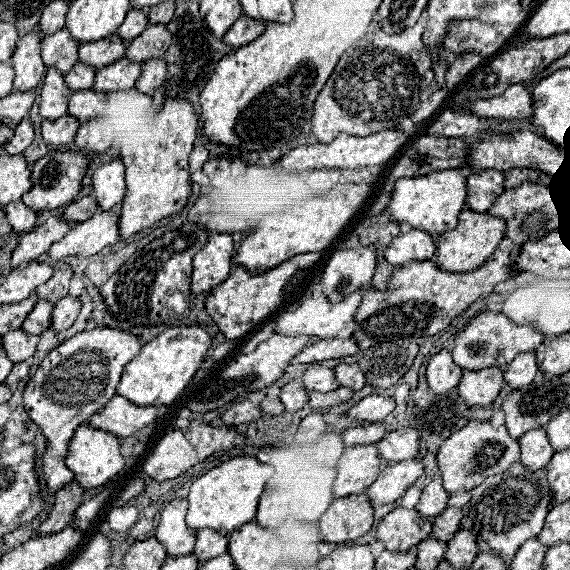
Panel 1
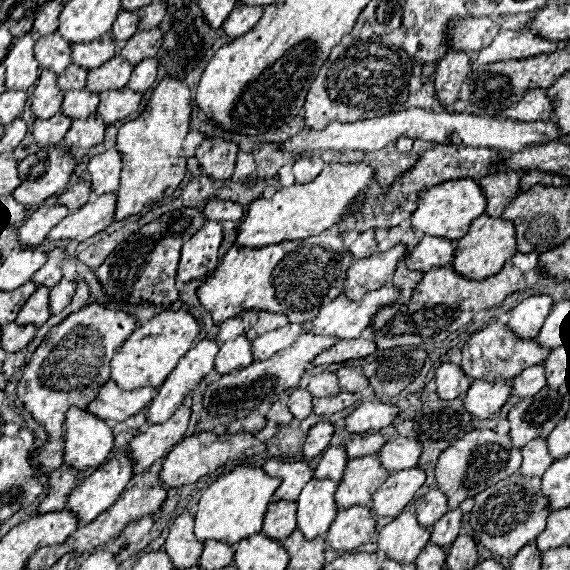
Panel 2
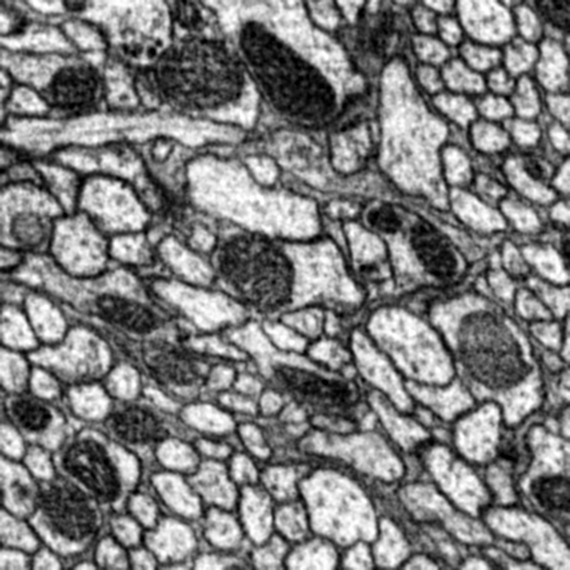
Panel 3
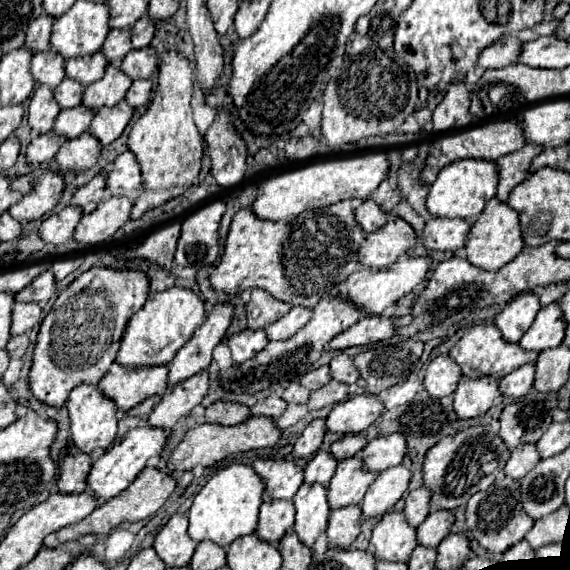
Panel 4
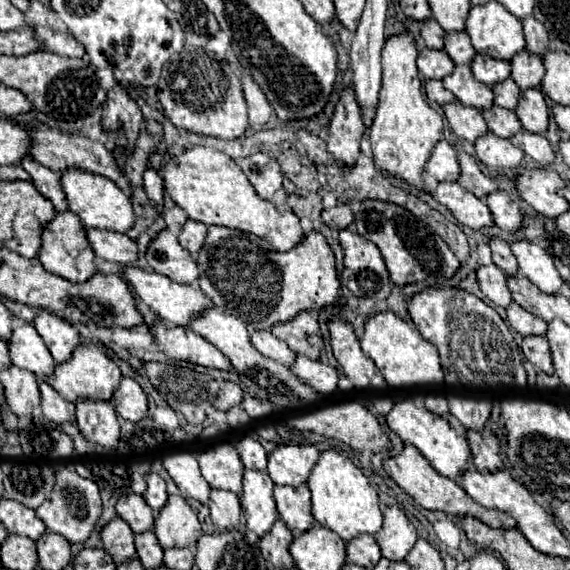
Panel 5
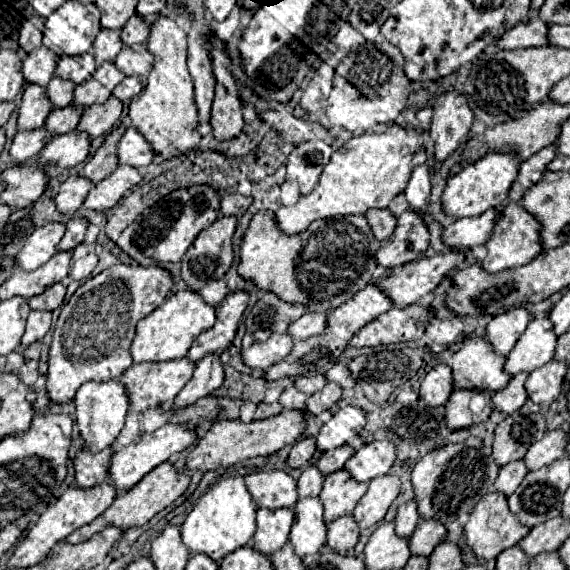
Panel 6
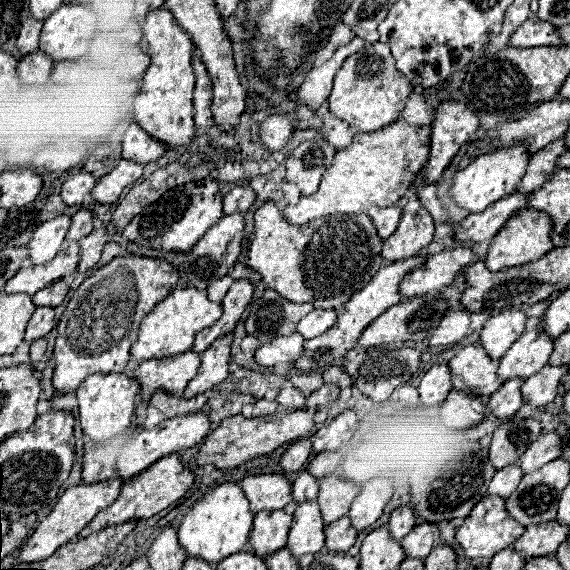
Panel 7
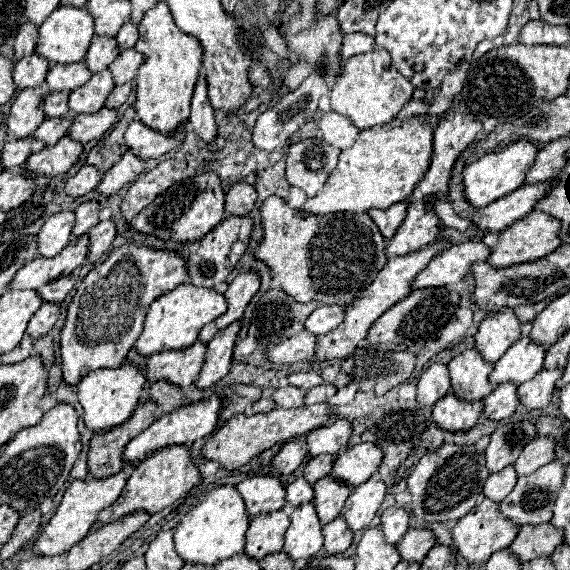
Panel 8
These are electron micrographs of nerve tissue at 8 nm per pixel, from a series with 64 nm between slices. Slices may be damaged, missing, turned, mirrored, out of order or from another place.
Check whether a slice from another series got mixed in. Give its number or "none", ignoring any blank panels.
none

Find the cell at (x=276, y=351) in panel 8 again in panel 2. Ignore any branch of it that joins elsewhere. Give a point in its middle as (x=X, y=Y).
(x=236, y=355)

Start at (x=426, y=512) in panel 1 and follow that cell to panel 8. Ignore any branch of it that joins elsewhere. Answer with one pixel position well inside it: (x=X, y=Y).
(x=395, y=521)

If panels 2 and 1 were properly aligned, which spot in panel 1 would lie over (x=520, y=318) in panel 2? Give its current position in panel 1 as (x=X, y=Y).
(x=508, y=308)

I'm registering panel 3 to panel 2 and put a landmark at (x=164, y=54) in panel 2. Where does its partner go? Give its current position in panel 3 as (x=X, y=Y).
(x=405, y=54)

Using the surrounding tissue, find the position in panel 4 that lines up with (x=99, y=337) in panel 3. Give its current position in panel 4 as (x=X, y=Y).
(x=468, y=331)

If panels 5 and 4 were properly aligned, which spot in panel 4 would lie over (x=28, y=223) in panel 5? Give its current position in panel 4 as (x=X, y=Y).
(x=539, y=210)

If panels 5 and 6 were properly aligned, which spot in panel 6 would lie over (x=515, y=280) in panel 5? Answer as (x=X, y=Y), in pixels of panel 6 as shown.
(x=55, y=265)

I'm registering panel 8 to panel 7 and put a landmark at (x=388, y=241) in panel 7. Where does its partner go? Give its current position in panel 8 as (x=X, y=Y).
(x=388, y=241)

